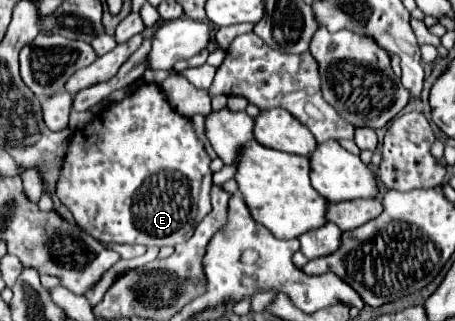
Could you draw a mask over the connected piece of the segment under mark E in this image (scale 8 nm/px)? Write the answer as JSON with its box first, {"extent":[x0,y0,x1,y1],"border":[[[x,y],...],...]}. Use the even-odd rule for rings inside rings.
{"extent":[57,83,211,245],"border":[[[143,83],[129,97],[107,105],[83,129],[75,131],[57,181],[57,197],[71,211],[77,225],[107,245],[179,245],[187,241],[197,223],[209,213],[211,169],[203,143],[195,137],[191,121],[181,117],[165,101],[159,85]]]}

